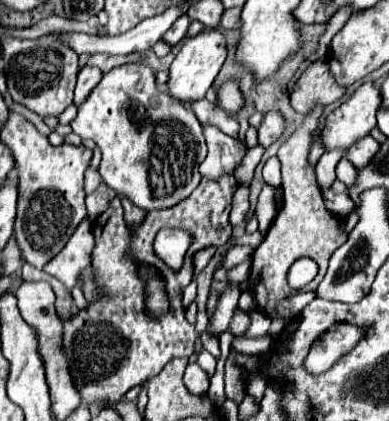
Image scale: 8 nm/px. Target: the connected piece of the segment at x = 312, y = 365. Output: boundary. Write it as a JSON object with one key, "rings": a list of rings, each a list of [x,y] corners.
{"rings":[[[340,323],[330,329],[314,347],[310,349],[304,365],[310,373],[324,373],[330,369],[342,355],[346,355],[364,335],[362,327]]]}

